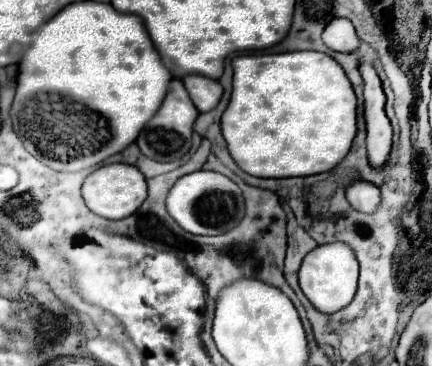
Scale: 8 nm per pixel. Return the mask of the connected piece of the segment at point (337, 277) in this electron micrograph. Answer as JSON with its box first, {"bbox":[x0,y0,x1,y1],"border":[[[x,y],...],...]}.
{"bbox":[300,242,358,314],"border":[[[342,242],[318,246],[302,262],[300,288],[312,302],[312,306],[322,314],[334,314],[346,308],[356,294],[356,286],[358,286],[358,262],[352,248]]]}

